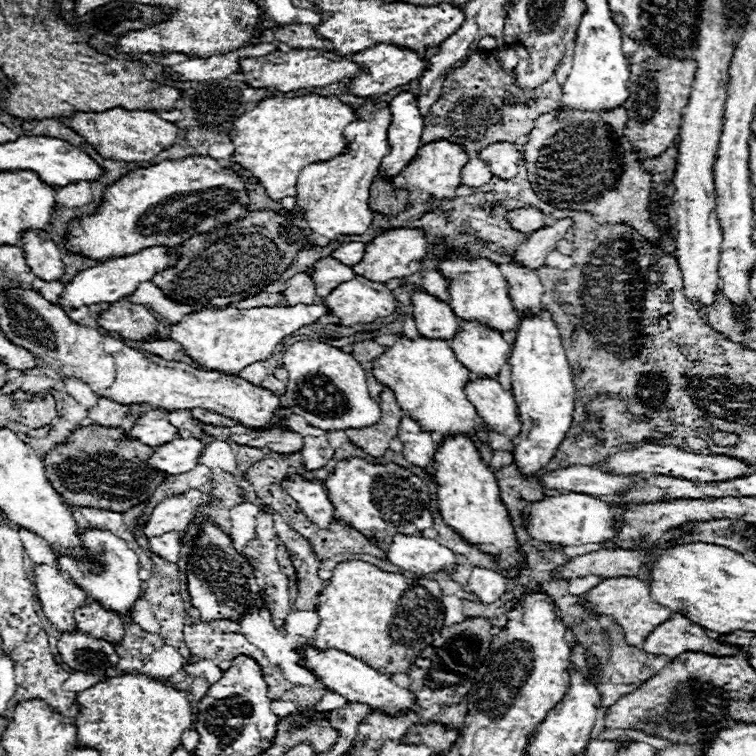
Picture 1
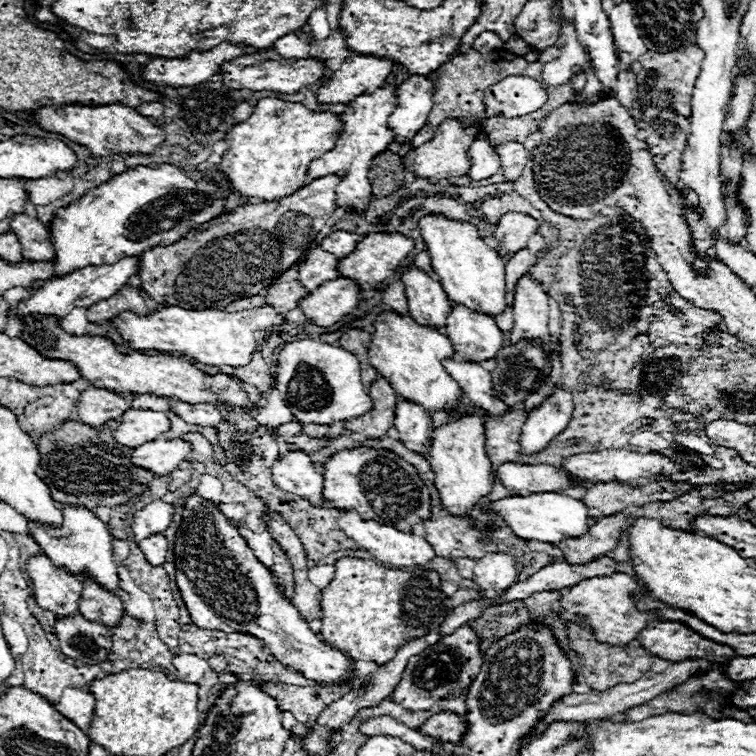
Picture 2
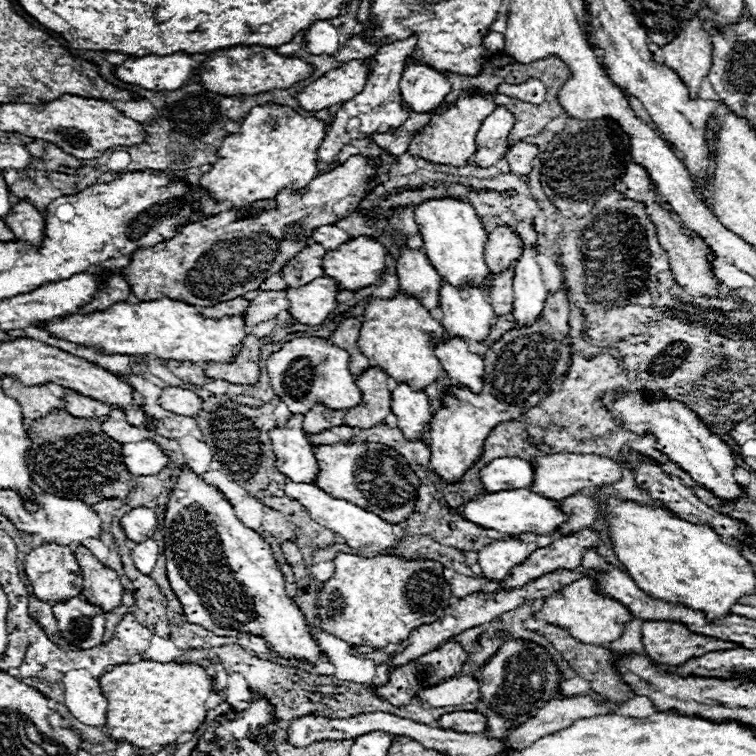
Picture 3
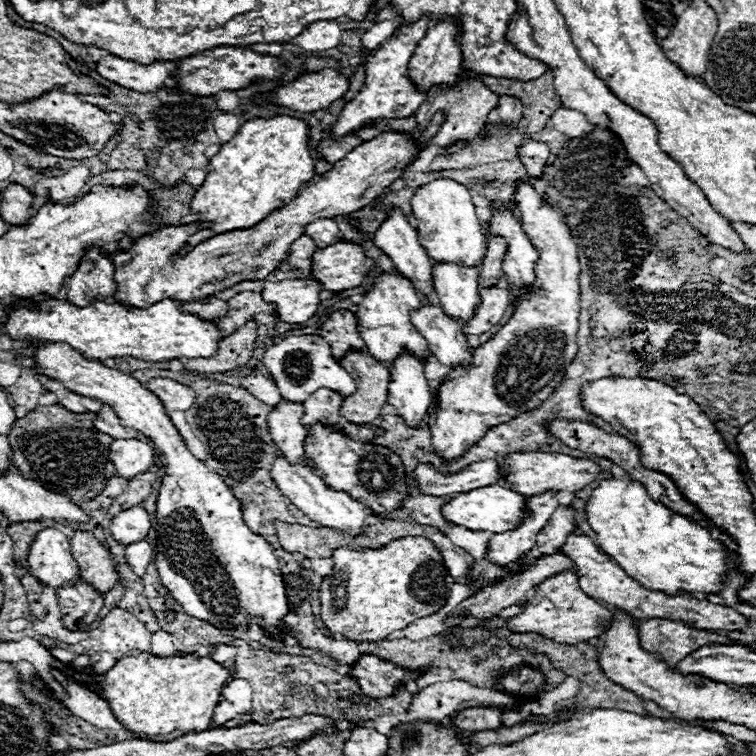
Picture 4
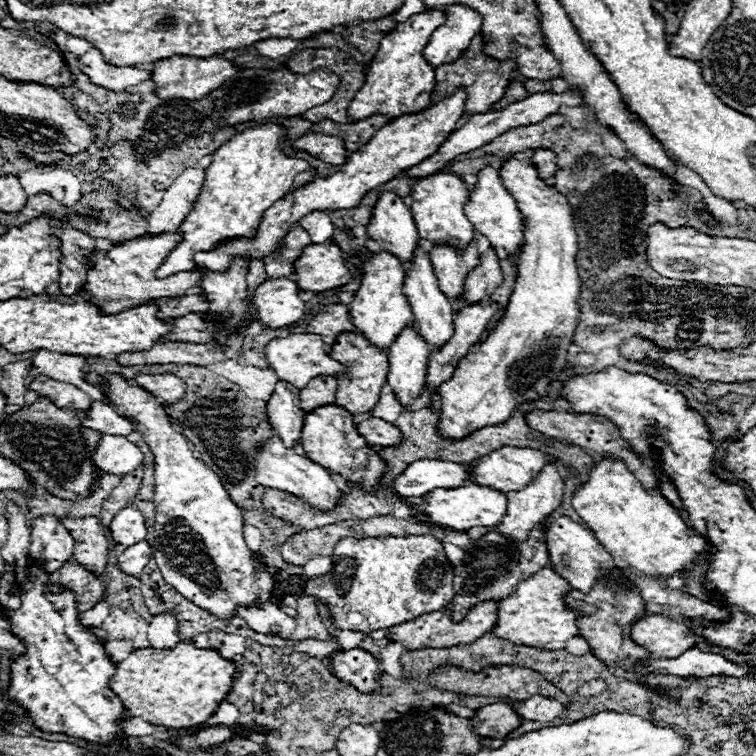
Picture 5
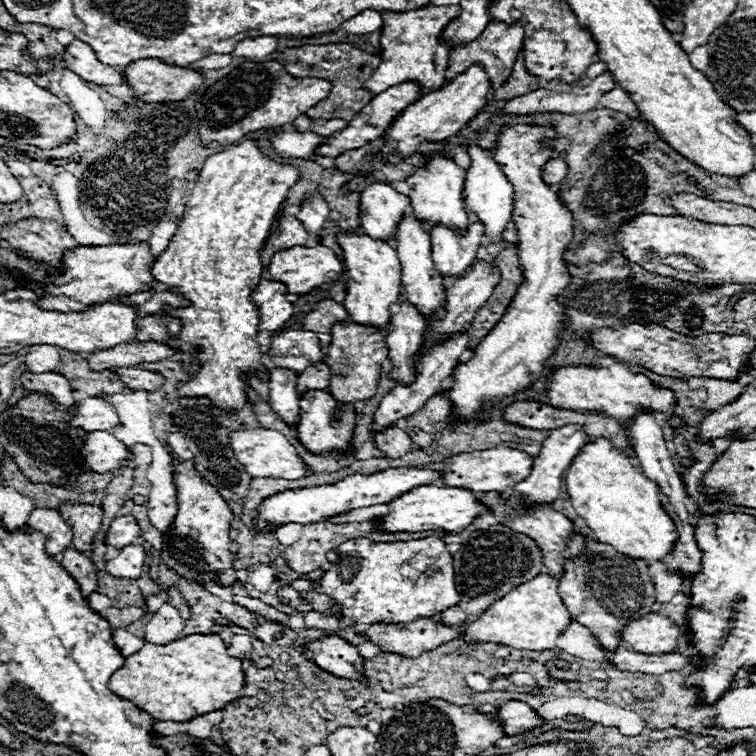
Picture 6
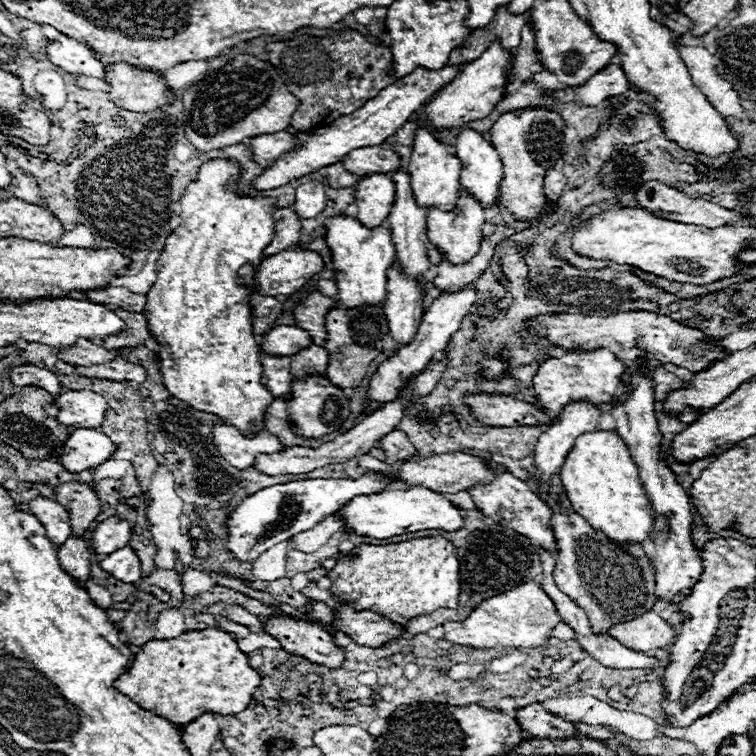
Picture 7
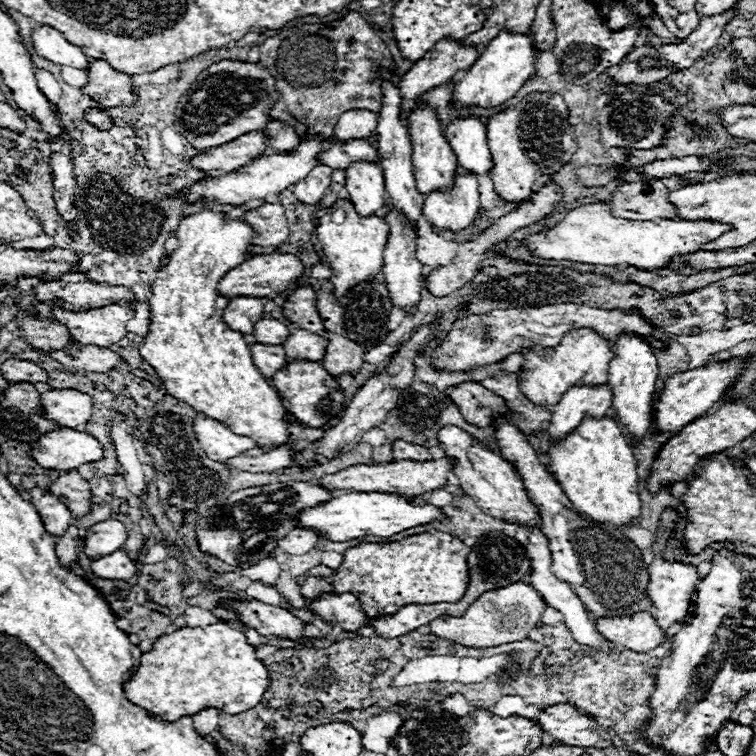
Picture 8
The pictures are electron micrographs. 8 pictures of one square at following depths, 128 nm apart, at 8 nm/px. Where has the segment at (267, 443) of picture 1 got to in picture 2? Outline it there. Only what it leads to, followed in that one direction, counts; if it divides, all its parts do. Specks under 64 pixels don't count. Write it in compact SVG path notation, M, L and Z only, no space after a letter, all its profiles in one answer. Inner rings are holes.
M290 422L290 424L282 424L274 430L276 436L284 438L286 444L292 448L292 450L304 450L304 452L316 452L320 450L322 446L328 446L330 442L318 442L318 440L310 440L304 432L302 432L302 424L300 422Z

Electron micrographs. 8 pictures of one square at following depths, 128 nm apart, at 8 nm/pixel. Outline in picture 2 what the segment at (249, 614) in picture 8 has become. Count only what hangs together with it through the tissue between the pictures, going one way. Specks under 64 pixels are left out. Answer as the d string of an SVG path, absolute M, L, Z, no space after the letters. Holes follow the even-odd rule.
M460 626L460 630L444 636L436 646L428 646L428 650L416 654L416 658L410 658L392 700L406 710L430 710L438 700L466 690L480 672L482 660L484 654L480 650L478 634L470 626Z

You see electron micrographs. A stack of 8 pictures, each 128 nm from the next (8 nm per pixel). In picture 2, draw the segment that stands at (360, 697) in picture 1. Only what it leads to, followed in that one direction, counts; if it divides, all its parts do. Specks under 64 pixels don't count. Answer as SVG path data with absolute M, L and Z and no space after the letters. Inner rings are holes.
M198 494L190 496L184 506L182 526L174 544L174 562L176 584L196 626L222 630L226 634L252 634L260 638L282 664L292 666L318 684L348 684L352 690L362 688L364 680L356 678L354 662L340 650L324 644L318 634L308 628L300 612L280 596L270 570L252 554L240 532L218 506Z

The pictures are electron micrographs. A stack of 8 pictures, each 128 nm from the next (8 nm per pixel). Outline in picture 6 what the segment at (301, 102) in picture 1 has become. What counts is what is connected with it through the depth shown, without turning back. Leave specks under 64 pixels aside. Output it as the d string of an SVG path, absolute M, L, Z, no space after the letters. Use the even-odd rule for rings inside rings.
M244 140L240 144L232 144L228 150L212 154L206 158L200 178L192 188L192 194L186 202L184 218L170 240L168 248L160 254L158 262L152 266L152 276L166 286L180 288L180 294L188 298L192 304L188 308L176 310L168 308L166 314L176 316L182 320L182 332L178 338L172 338L168 346L180 348L182 354L196 356L200 362L200 370L180 388L182 396L206 396L218 408L240 410L246 402L244 390L244 372L260 372L262 352L256 342L258 334L258 310L250 302L250 292L254 290L256 282L262 280L262 264L260 264L260 250L264 246L264 238L274 222L276 212L280 210L288 190L298 180L298 168L294 164L278 164L272 158L264 156L260 144L256 140ZM192 346L202 346L202 352L196 354Z

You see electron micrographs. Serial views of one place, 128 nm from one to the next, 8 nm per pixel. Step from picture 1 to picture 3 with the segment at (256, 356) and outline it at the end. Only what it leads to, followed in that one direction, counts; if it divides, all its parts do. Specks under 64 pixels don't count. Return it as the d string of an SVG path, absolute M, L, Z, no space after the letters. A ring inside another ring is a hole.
M154 300L154 302L118 302L106 312L94 314L72 314L48 322L48 332L58 340L68 340L78 346L90 346L104 350L104 354L128 354L142 356L154 354L162 360L188 360L188 362L234 362L242 340L246 322L244 316L224 316L220 320L204 318L194 306L176 300Z

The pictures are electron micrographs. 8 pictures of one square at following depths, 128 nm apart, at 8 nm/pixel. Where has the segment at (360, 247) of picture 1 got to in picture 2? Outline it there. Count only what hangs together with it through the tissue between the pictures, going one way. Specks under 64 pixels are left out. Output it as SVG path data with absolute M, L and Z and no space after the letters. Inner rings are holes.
M336 230L336 232L328 234L322 240L320 248L326 250L326 252L330 252L330 254L336 254L336 258L344 258L350 252L354 252L354 248L360 242L360 238L364 238L364 236L352 234L352 232L344 232L344 230Z

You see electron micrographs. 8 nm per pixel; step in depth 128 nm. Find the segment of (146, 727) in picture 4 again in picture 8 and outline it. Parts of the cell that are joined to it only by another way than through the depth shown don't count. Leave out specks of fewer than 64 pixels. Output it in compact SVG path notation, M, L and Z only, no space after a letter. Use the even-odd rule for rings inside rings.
M218 622L206 628L186 626L160 636L152 644L152 650L140 656L132 680L124 684L124 694L144 710L174 722L206 708L240 714L260 704L266 688L268 670L256 658L256 650L246 642L244 632L234 630L226 622Z

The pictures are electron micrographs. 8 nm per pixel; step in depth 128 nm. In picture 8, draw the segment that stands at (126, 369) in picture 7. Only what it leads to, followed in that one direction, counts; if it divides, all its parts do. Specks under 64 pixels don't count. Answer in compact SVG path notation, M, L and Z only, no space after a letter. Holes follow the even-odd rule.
M74 346L70 350L56 350L48 356L70 370L92 370L98 374L106 374L112 368L124 366L124 360L116 352L98 346Z

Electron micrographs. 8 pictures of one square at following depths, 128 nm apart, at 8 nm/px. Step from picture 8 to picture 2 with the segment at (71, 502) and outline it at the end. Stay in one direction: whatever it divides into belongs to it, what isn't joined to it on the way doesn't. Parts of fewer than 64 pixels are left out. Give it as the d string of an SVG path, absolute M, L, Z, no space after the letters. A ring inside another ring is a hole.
M88 576L84 578L82 584L84 584L84 590L82 590L82 600L80 600L78 612L92 622L100 622L108 628L116 628L118 622L122 620L122 614L124 614L120 596L100 588Z

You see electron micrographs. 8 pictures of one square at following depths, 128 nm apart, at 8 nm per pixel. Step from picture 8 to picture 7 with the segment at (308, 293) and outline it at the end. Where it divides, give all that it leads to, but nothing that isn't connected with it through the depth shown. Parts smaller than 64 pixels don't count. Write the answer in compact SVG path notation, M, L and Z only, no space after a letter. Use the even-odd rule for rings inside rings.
M320 292L308 294L308 298L302 304L298 304L294 310L296 326L308 330L312 338L316 334L326 332L326 314L330 308L338 308L338 302Z

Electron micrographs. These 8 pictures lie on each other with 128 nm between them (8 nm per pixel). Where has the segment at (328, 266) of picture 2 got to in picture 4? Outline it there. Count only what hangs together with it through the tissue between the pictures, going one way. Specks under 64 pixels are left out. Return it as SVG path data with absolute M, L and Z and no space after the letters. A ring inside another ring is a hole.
M310 236L298 238L292 248L290 256L276 268L278 280L300 280L300 278L312 278L312 252L316 252L318 246Z

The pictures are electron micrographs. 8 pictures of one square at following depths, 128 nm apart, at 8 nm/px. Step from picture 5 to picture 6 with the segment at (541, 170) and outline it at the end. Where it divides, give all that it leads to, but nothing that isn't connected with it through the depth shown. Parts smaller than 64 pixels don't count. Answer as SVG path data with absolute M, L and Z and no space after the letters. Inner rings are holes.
M550 158L546 164L544 164L544 170L542 170L542 178L544 182L548 182L550 186L558 186L564 176L568 172L568 166L562 158Z

